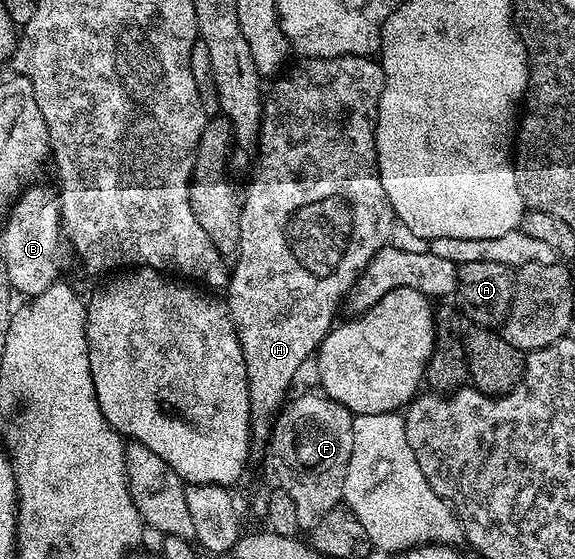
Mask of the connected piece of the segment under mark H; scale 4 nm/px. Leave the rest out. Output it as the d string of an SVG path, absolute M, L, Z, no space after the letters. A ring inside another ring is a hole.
M342 55L337 57L308 57L300 60L298 63L300 65L293 66L294 64L292 64L290 68L288 68L286 72L284 72L282 76L280 76L278 80L274 82L276 85L273 86L272 89L270 86L269 92L266 94L263 103L263 122L261 122L259 125L259 139L257 142L257 150L259 149L259 170L256 171L255 178L252 179L251 186L249 186L247 189L247 198L244 196L241 201L241 208L239 211L241 243L239 244L239 253L235 256L233 268L229 273L229 288L225 293L225 300L231 310L231 318L235 324L235 334L241 343L241 351L243 352L245 367L247 368L247 382L249 383L249 407L251 408L251 443L256 450L266 450L268 448L270 436L273 432L273 422L275 421L277 414L280 412L281 406L284 404L283 399L287 393L287 388L294 383L295 376L297 376L299 373L299 368L301 368L302 365L310 359L310 357L312 360L312 358L316 356L320 343L327 338L328 333L331 332L333 326L336 324L337 318L335 318L335 312L338 311L339 305L341 309L347 294L351 292L351 289L355 285L355 281L357 278L359 278L360 273L363 272L363 268L365 268L365 266L367 266L367 264L369 264L369 262L375 258L377 251L388 248L391 240L391 232L393 231L393 227L397 224L397 218L395 212L393 211L393 207L385 195L385 187L381 187L381 179L379 178L379 160L375 158L375 121L379 117L379 100L381 99L381 91L383 90L382 64L380 64L378 60L372 59L371 57L344 57Z

